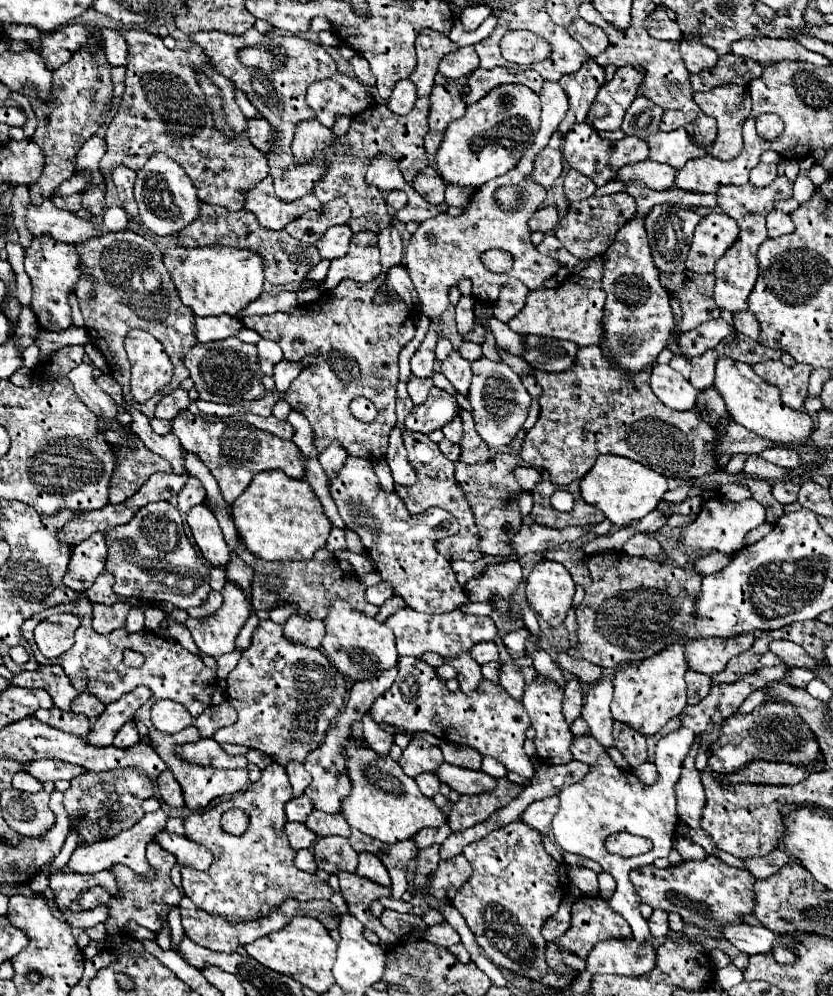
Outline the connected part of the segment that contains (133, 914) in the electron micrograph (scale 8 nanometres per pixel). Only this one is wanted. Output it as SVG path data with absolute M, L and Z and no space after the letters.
M149 845L149 857L151 857L151 869L155 869L155 877L151 881L145 881L143 877L139 877L137 873L129 871L129 867L125 865L113 865L113 873L117 875L117 883L119 883L119 889L121 889L121 897L113 897L109 903L107 903L107 909L109 909L109 915L107 919L103 921L105 925L105 931L107 935L121 935L125 929L125 923L127 921L137 921L141 927L147 927L149 931L161 931L167 921L167 915L169 915L169 909L171 907L179 907L181 903L181 893L177 891L177 887L171 883L171 869L175 865L173 861L173 855L171 853L165 853L159 849L159 845Z

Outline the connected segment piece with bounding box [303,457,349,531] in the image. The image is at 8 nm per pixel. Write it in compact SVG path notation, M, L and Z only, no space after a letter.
M311 457L311 459L307 459L303 465L305 465L305 479L307 479L307 481L309 481L309 485L313 487L315 495L323 501L325 513L327 513L327 517L331 519L331 523L333 523L335 527L341 527L341 529L349 531L349 529L345 527L343 519L339 517L337 507L335 507L335 503L333 503L333 499L331 499L331 495L329 495L329 489L327 489L329 479L327 479L327 473L323 471L323 467L321 467L319 459L317 459L317 457Z

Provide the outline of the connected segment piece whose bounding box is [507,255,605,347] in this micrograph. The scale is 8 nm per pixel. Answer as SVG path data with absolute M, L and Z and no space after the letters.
M601 255L593 257L587 265L587 269L573 273L571 279L565 279L555 289L537 289L527 295L527 303L521 309L521 313L511 319L507 325L523 335L545 335L553 339L567 339L573 341L577 347L589 347L589 345L601 345L601 337L605 337L603 331L603 305L605 305L605 291L601 289L603 279L603 261Z

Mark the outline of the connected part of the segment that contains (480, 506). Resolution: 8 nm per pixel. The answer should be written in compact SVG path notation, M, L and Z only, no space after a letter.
M501 453L485 465L461 465L455 463L455 479L461 485L465 499L475 515L475 523L479 527L479 549L483 555L499 555L509 553L509 539L521 529L521 513L517 507L517 483L513 471L517 467L517 457L509 453Z

